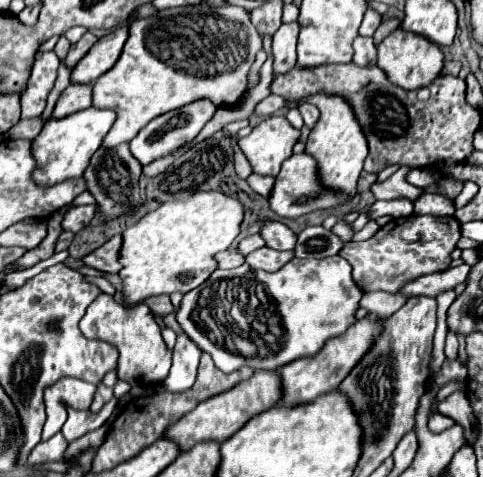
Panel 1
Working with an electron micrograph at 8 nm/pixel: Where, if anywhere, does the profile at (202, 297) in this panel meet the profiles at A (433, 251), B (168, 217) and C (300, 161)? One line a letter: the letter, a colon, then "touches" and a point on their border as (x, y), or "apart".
A: touches (351, 272)
B: touches (200, 283)
C: apart

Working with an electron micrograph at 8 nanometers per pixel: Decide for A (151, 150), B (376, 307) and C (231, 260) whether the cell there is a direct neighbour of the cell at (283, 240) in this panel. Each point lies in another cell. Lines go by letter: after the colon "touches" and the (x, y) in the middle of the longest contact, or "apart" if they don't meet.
A: apart
B: apart
C: apart

